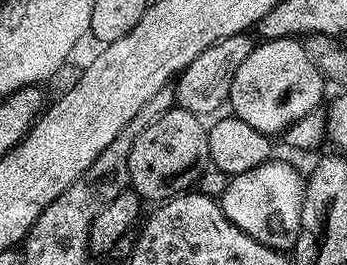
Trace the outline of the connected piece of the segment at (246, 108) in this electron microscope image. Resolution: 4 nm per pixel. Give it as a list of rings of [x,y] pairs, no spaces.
[[[286,36],[280,40],[263,40],[256,43],[249,58],[245,58],[237,74],[233,74],[229,108],[233,115],[241,118],[241,122],[249,122],[253,130],[261,130],[267,136],[274,137],[275,132],[286,133],[287,128],[293,126],[293,122],[297,122],[297,118],[305,118],[305,114],[309,114],[324,103],[323,86],[325,87],[324,76],[309,60],[308,54],[298,39]]]

